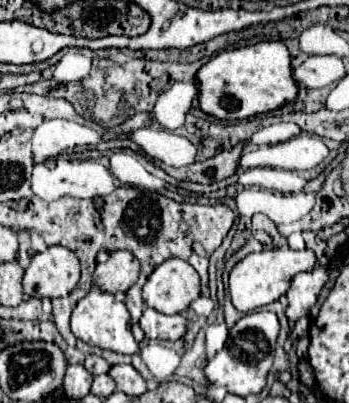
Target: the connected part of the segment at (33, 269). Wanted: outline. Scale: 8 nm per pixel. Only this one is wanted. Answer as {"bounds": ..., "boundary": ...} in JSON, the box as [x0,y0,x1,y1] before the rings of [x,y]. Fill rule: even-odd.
{"bounds":[23,246,79,298],"boundary":[[[49,246],[31,258],[25,270],[23,288],[33,298],[69,296],[79,282],[79,260],[63,246]]]}

